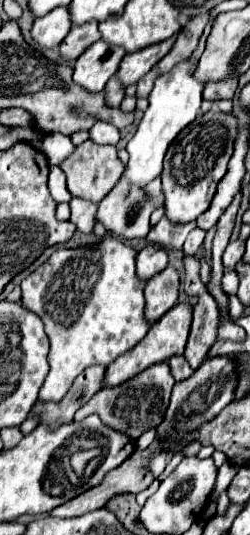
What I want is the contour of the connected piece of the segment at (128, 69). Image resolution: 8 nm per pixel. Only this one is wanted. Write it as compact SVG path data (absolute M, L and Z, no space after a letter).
M173 35L171 39L163 41L163 43L155 43L143 51L135 51L135 53L127 53L121 61L121 67L117 71L117 75L121 77L123 85L131 85L131 83L137 83L143 75L147 75L151 71L153 65L157 65L159 59L163 59L173 43L175 43L177 35Z

